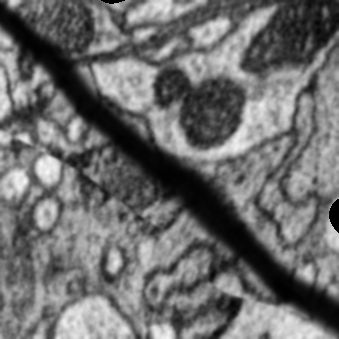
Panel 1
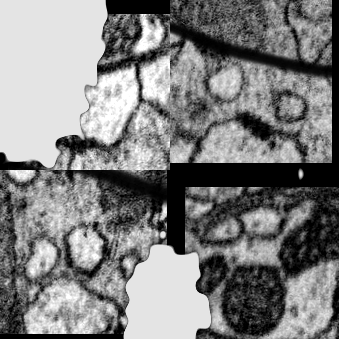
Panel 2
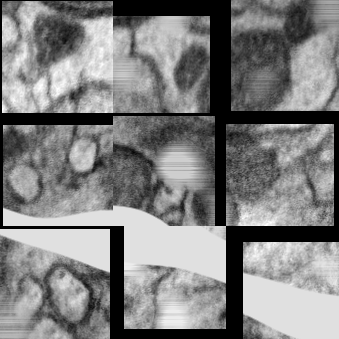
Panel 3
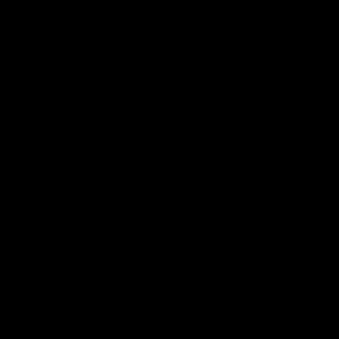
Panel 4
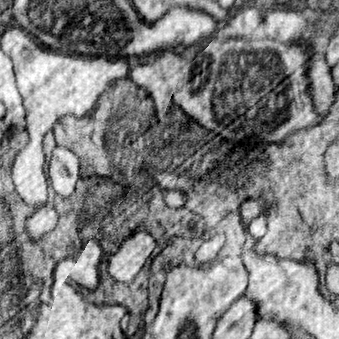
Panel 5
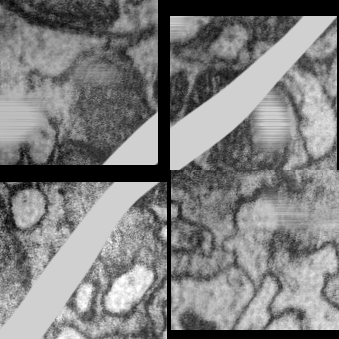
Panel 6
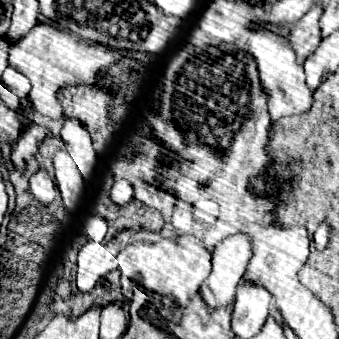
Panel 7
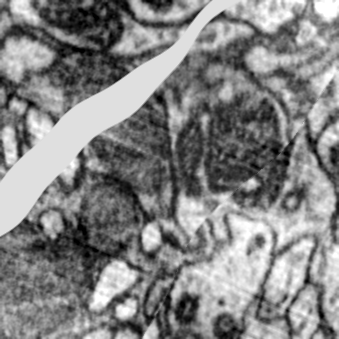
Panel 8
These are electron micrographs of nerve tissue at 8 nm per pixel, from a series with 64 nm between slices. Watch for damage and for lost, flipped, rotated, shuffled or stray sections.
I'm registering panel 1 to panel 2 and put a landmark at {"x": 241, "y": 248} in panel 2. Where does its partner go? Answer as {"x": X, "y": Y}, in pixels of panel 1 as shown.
{"x": 200, "y": 61}

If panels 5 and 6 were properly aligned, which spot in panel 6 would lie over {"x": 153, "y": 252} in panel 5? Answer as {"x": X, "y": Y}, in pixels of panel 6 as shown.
{"x": 154, "y": 286}

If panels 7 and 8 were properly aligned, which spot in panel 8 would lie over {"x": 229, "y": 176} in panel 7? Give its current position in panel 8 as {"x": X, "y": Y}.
{"x": 277, "y": 198}

